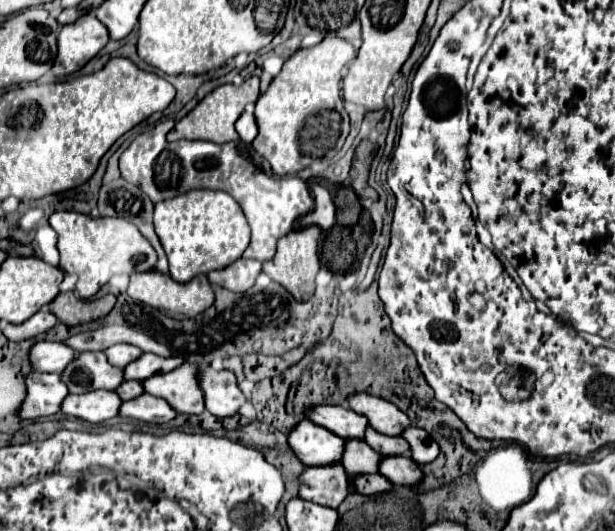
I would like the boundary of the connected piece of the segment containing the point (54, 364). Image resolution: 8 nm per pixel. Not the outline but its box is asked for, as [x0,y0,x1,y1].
[30,341,76,373]

